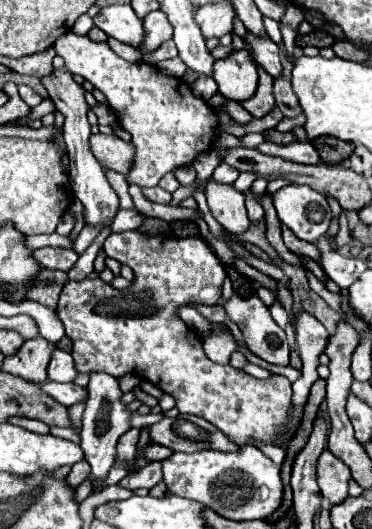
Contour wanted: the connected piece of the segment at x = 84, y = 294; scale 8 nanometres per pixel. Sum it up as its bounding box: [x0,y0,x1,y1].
[58,231,292,445]

